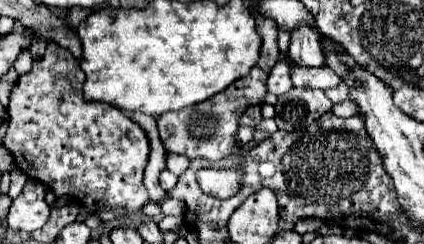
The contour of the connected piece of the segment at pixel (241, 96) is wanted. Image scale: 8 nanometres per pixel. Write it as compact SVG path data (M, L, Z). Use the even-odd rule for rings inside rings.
M255 18L255 22L257 22L257 32L263 38L263 44L261 44L259 60L251 68L247 78L239 78L227 90L215 94L213 98L209 98L207 102L203 102L199 106L185 108L181 112L167 112L157 120L159 134L161 134L161 140L163 140L163 146L165 146L167 152L183 154L187 158L203 156L203 158L213 160L213 162L217 162L217 160L221 160L221 158L225 158L225 156L229 156L233 152L239 118L247 110L247 106L261 104L261 100L263 100L263 96L267 92L265 80L267 80L271 68L279 62L279 54L281 54L279 48L277 48L275 24L267 22L267 18Z

